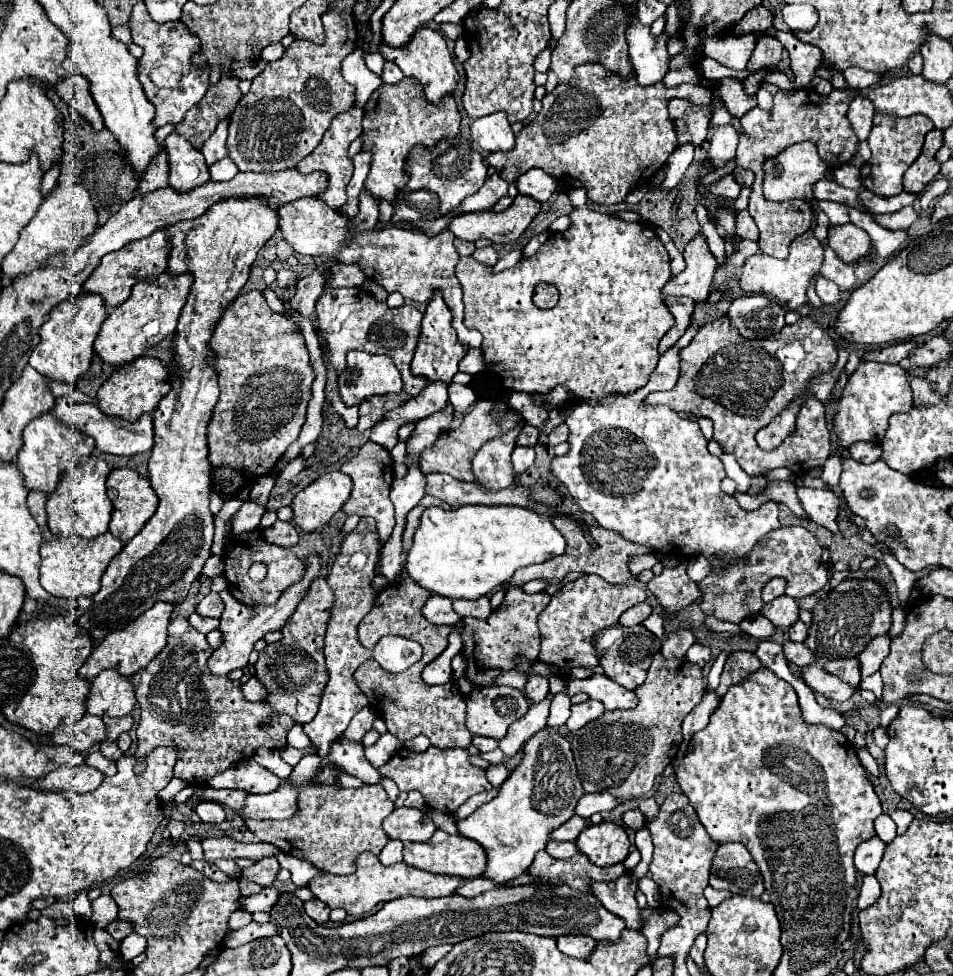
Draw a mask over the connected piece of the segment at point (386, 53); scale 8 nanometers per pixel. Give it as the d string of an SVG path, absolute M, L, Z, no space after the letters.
M419 26L415 30L415 36L399 46L399 48L393 48L393 46L387 46L383 40L379 42L379 52L385 60L389 62L395 62L405 76L413 76L415 80L421 82L423 90L425 90L425 96L429 102L439 102L443 96L451 94L457 86L457 80L459 80L459 74L457 74L457 68L453 64L453 58L451 58L451 52L447 48L447 42L445 38L441 36L441 32L437 32L433 26Z

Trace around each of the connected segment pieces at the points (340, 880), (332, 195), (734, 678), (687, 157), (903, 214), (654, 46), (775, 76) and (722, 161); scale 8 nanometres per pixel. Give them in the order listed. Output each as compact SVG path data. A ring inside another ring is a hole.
M359 854L355 858L355 872L347 876L315 876L307 886L313 892L315 898L325 902L329 908L343 908L349 916L363 916L371 912L377 904L385 904L389 900L401 898L401 896L425 896L425 898L443 898L451 896L457 886L461 884L461 878L451 876L439 876L431 874L419 868L411 868L405 862L383 866L375 854Z
M353 106L351 110L339 114L333 118L329 130L327 130L327 138L323 138L323 142L317 146L317 150L313 150L307 158L303 158L299 164L297 164L297 170L303 172L303 174L309 174L309 172L327 172L329 176L329 184L327 184L327 190L323 194L319 194L317 198L323 200L327 206L331 206L335 212L339 212L345 204L347 204L347 192L345 192L345 186L349 184L351 180L351 174L353 174L353 162L349 160L347 156L347 150L351 146L351 142L355 138L361 136L363 132L363 108L359 106Z
M733 652L727 658L725 670L721 674L721 684L717 686L715 692L719 696L723 696L729 690L729 686L741 684L749 674L753 674L753 672L757 672L761 668L763 668L763 664L755 654L751 654L751 652Z
M691 142L677 146L677 150L669 156L669 160L665 164L667 178L663 180L663 184L659 188L673 188L673 186L677 186L677 182L683 178L687 166L693 160L693 152L695 152L695 146Z
M905 206L899 212L893 214L877 214L873 216L877 224L881 224L883 228L891 228L891 230L905 230L909 228L915 220L917 220L917 212L913 210L913 206Z
M631 14L629 26L625 30L625 38L627 38L631 62L637 72L637 82L641 86L651 86L663 80L671 60L667 54L667 42L671 36L667 32L653 36L651 28L641 24L639 18Z
M774 71L765 76L762 81L762 85L765 83L771 83L777 85L780 89L792 89L793 81L789 80L787 75L780 71Z
M731 124L717 128L717 132L709 142L709 158L715 168L723 168L729 160L735 158L737 142L739 142L739 132Z

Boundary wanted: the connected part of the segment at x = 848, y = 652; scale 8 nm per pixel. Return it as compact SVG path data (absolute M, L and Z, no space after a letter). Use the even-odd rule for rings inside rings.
M843 580L837 588L827 592L823 596L823 600L815 606L815 610L813 610L813 626L809 628L809 636L807 636L805 644L811 650L815 650L815 654L819 654L819 660L853 658L867 646L867 642L871 638L875 638L879 634L887 634L889 628L891 628L891 604L887 600L885 590L873 580Z

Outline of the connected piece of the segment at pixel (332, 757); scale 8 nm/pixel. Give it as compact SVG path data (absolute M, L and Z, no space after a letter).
M341 738L331 748L331 754L327 756L327 760L337 768L341 768L343 772L361 778L365 784L381 782L381 774L365 758L365 746L361 742L351 742L347 738Z

